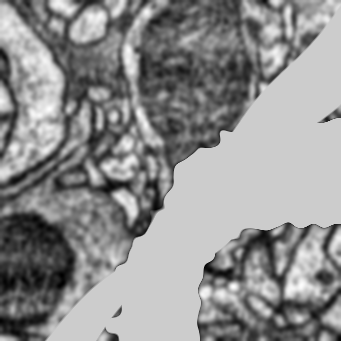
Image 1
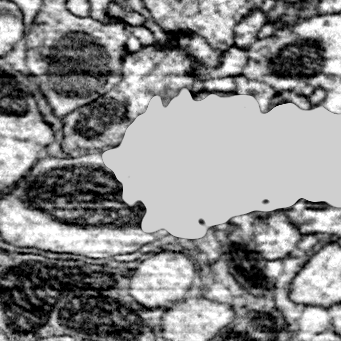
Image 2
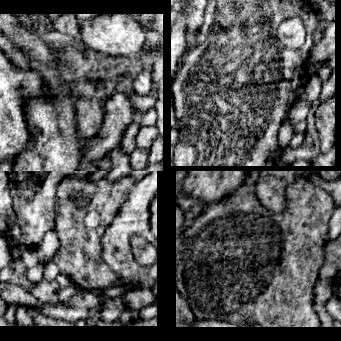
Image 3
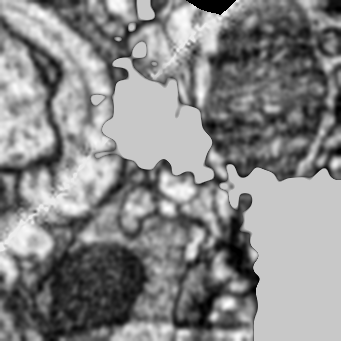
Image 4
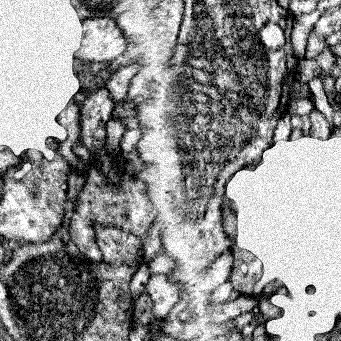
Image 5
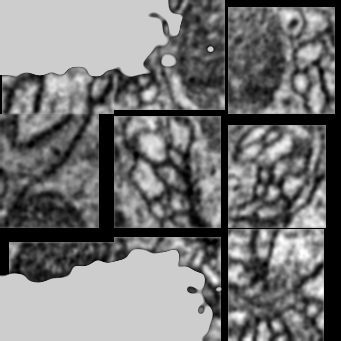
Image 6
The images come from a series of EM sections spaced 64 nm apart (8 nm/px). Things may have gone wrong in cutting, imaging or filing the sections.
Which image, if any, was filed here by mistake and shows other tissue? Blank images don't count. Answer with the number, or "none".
2

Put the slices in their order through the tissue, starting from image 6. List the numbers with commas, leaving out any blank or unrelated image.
6, 1, 4, 3, 5

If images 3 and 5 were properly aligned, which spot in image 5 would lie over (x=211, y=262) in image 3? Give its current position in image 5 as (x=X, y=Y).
(x=38, y=298)

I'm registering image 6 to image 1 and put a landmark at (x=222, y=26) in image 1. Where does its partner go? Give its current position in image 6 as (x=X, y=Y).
(x=255, y=19)

